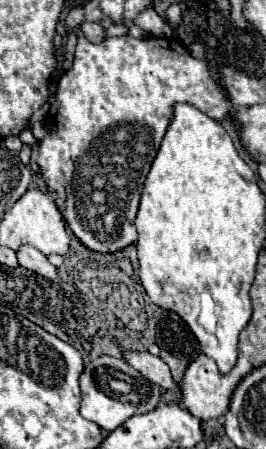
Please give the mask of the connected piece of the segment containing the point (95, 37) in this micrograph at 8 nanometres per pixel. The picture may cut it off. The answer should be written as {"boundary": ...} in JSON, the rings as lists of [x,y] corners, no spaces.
{"boundary":[[[83,22],[81,28],[83,28],[83,34],[85,34],[85,38],[89,42],[99,44],[105,38],[105,28],[101,24],[97,24],[97,22]]]}

